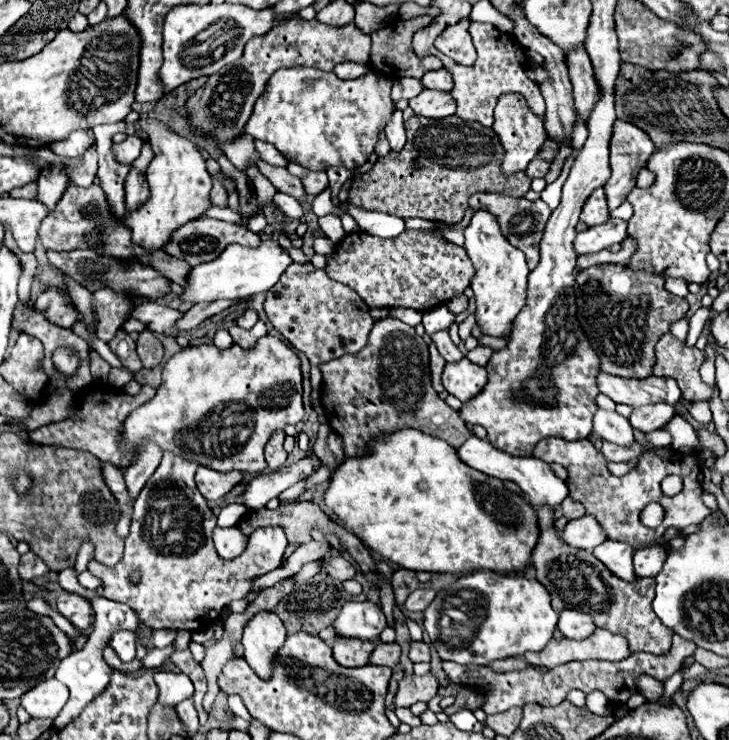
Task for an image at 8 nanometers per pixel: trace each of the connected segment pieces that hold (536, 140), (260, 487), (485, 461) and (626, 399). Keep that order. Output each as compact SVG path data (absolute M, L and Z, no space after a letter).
M518 93L500 95L500 99L496 103L496 109L494 109L494 125L492 125L492 129L500 137L500 143L502 143L504 151L506 151L504 161L502 161L502 171L508 173L508 175L524 171L526 165L534 159L536 151L542 147L544 139L548 137L542 119L532 115L526 99L522 95L518 95Z
M304 457L298 463L294 463L290 467L284 467L280 471L260 473L252 481L246 483L246 491L242 495L244 505L252 511L262 509L270 499L278 497L290 485L294 485L296 481L300 481L306 475L312 475L312 471L314 471L314 467L312 467L310 459Z
M472 435L460 449L458 449L458 455L460 459L470 465L472 469L476 471L482 471L490 477L496 477L496 479L510 479L514 483L520 485L520 489L528 495L528 503L532 507L550 507L550 509L556 509L568 495L568 489L566 489L566 483L562 479L558 479L550 465L540 461L540 459L534 459L534 457L514 457L514 455L508 455L504 451L498 451L496 447L492 447L486 439L478 439L476 435Z
M598 373L598 389L608 395L614 403L626 403L632 407L642 407L658 401L676 403L680 399L680 387L674 379L650 375L646 379L624 379L610 373Z

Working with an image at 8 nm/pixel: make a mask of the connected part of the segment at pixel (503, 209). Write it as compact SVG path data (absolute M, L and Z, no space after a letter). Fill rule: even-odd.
M478 193L478 195L472 195L470 199L470 207L472 209L488 209L490 213L494 213L498 217L498 223L500 223L500 229L504 231L504 235L508 237L508 241L522 249L526 259L528 259L528 267L534 269L540 261L540 239L542 239L542 231L544 231L544 225L550 217L550 207L538 199L538 201L528 201L528 199L514 199L514 197L504 197L504 195L490 195L490 193Z

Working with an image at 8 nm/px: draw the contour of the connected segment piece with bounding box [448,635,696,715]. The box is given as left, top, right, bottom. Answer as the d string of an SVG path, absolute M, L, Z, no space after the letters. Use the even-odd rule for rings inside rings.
M674 635L672 641L672 649L668 655L652 655L652 653L632 653L630 657L612 663L612 661L598 661L598 659L590 659L590 661L570 661L564 663L560 667L554 667L546 673L528 667L522 671L512 671L512 673L494 673L488 667L460 667L456 663L450 663L450 679L454 683L462 683L462 685L474 685L478 687L478 691L482 691L486 695L486 703L482 705L482 709L492 715L492 713L502 713L510 707L524 707L528 703L538 703L544 707L552 707L564 701L566 693L570 689L580 689L584 693L590 693L594 689L600 689L610 703L626 703L628 697L632 693L636 693L636 685L634 679L642 673L648 673L652 677L656 677L658 681L666 681L668 677L672 677L680 667L682 661L686 657L690 657L694 653L696 645L680 635Z

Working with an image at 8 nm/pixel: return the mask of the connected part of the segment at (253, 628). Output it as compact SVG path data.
M258 611L244 625L244 659L262 677L268 679L272 673L272 659L278 647L286 639L286 629L280 617L272 611Z

